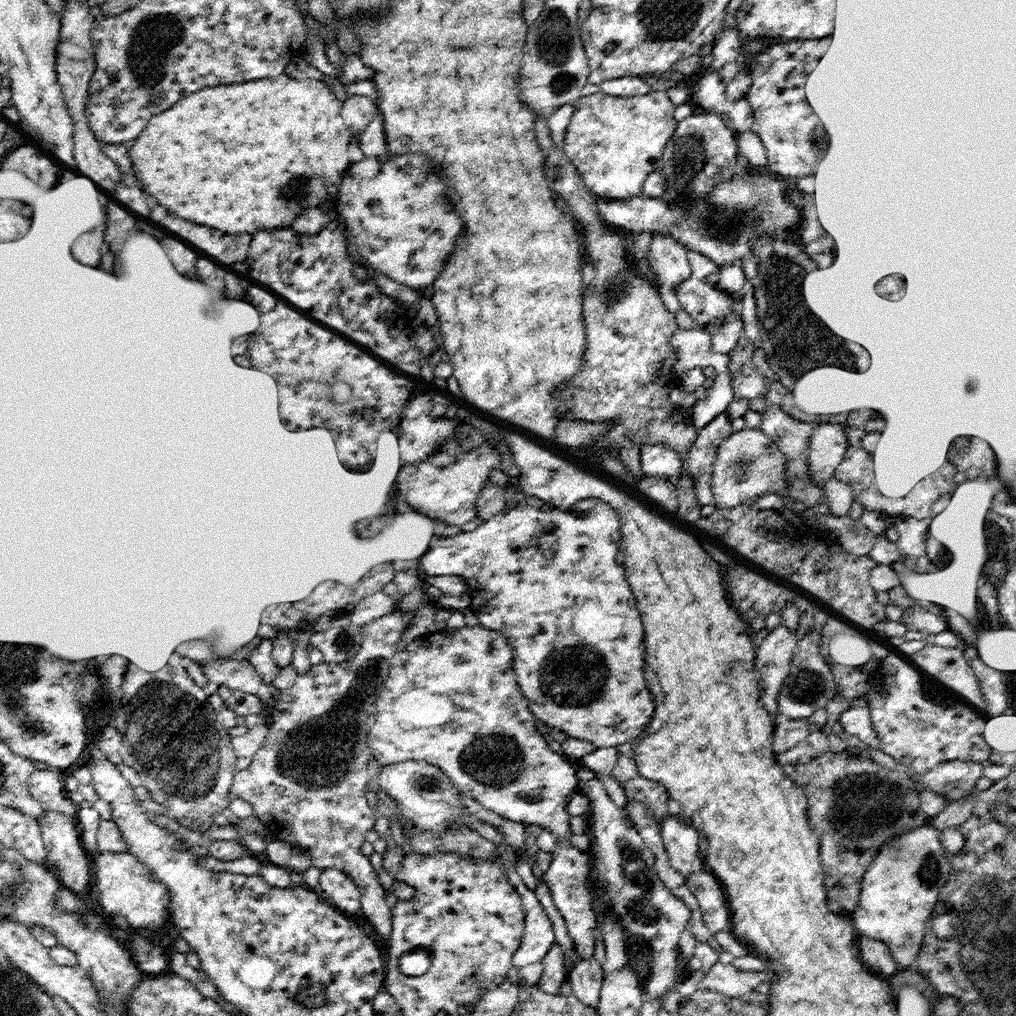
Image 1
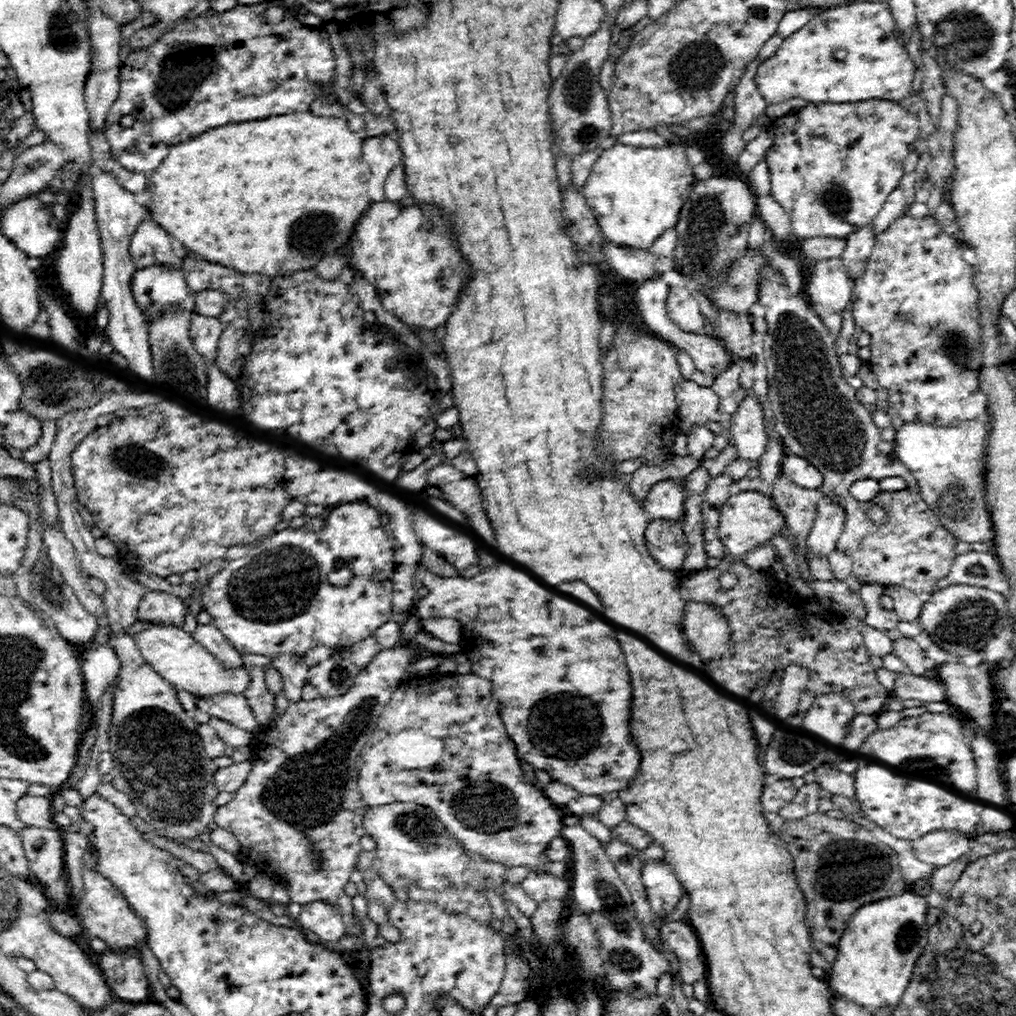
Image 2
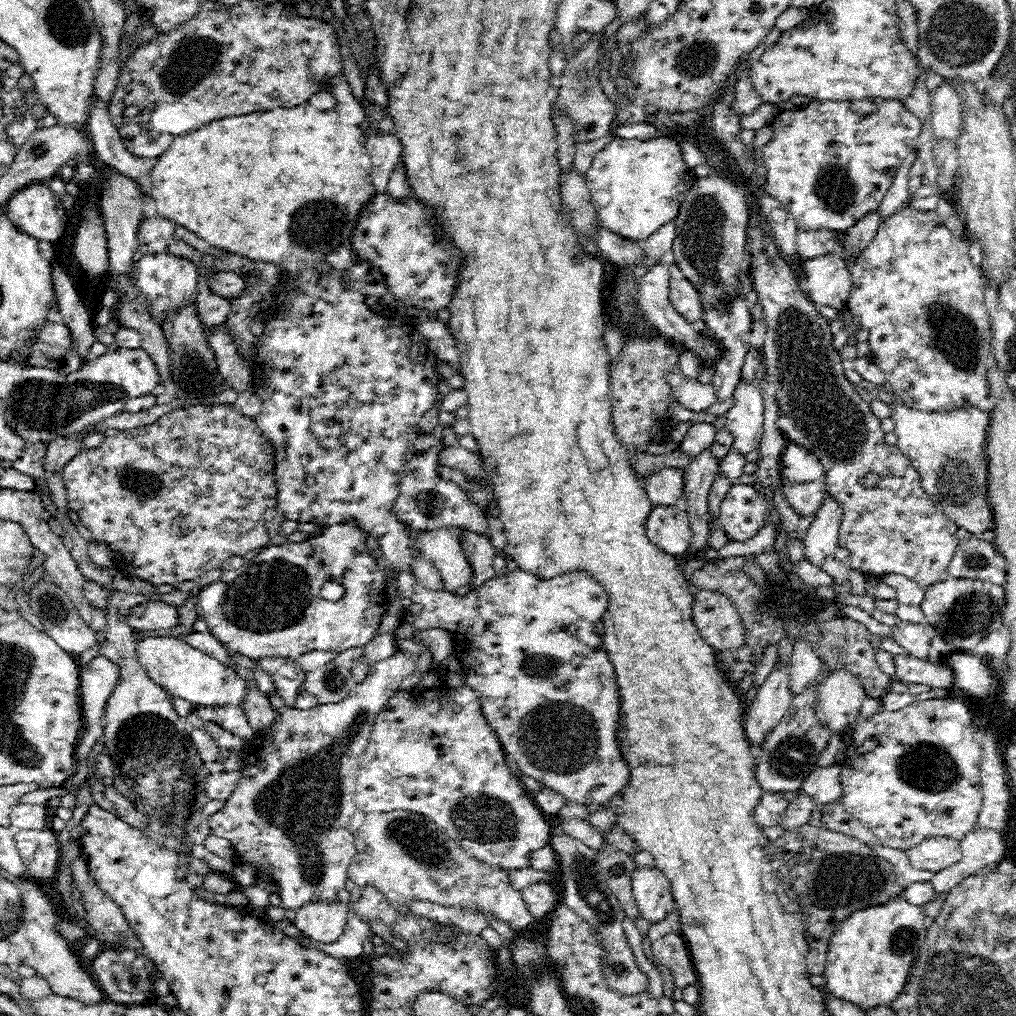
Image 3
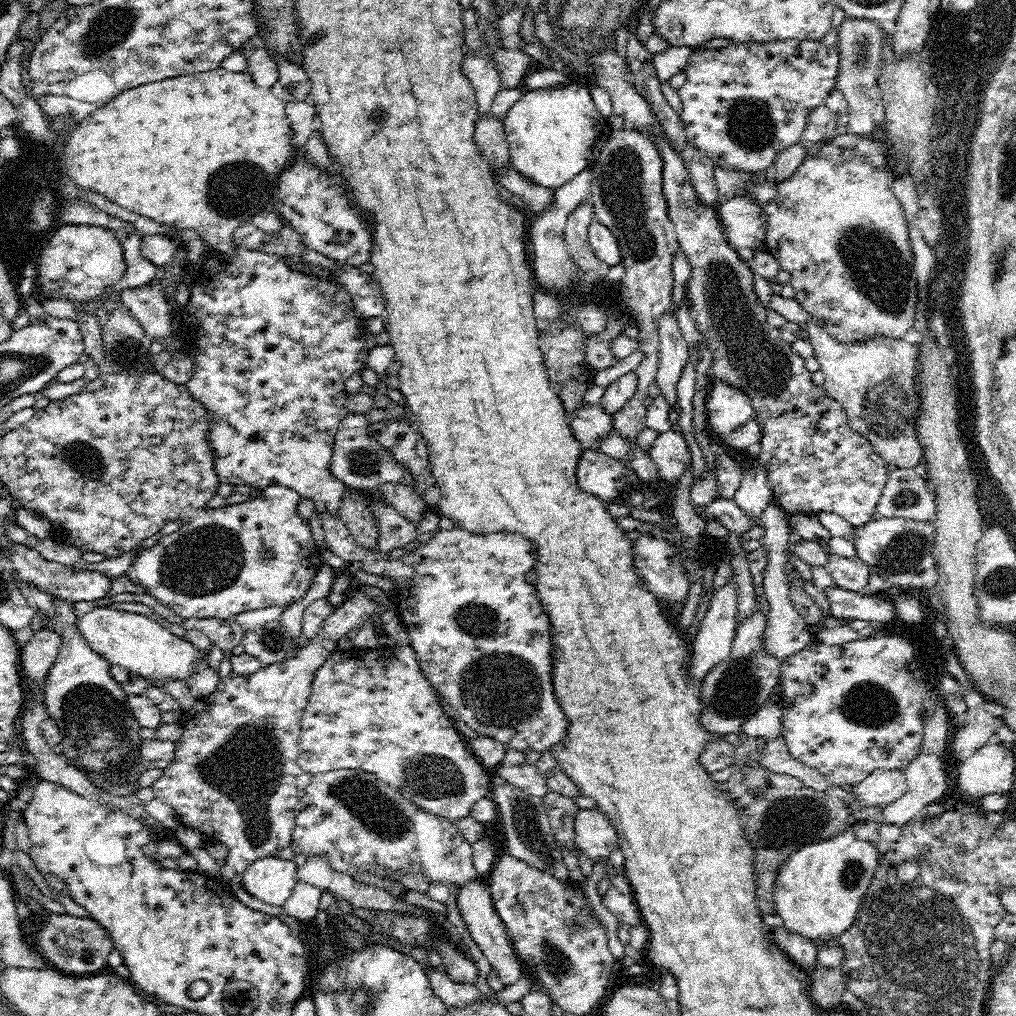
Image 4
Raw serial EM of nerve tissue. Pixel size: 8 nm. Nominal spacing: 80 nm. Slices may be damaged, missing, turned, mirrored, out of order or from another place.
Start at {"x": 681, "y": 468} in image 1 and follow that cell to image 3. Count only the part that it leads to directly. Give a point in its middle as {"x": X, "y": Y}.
{"x": 666, "y": 488}

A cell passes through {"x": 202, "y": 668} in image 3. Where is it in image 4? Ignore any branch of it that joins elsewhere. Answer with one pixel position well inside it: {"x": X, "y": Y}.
{"x": 143, "y": 646}

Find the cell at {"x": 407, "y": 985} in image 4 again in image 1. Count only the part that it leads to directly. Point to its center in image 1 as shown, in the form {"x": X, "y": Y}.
{"x": 497, "y": 1010}

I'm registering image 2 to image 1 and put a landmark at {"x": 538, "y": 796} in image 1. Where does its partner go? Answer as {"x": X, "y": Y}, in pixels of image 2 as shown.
{"x": 526, "y": 842}

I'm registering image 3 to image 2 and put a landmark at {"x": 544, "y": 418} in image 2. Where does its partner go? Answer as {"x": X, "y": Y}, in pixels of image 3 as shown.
{"x": 549, "y": 408}

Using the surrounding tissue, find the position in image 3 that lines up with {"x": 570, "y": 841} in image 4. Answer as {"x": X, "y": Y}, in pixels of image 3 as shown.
{"x": 622, "y": 891}

